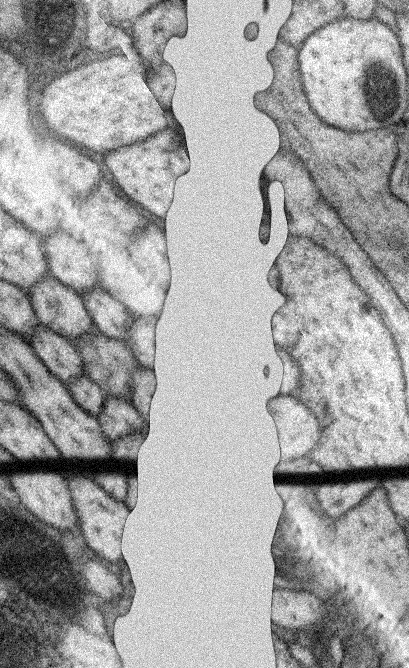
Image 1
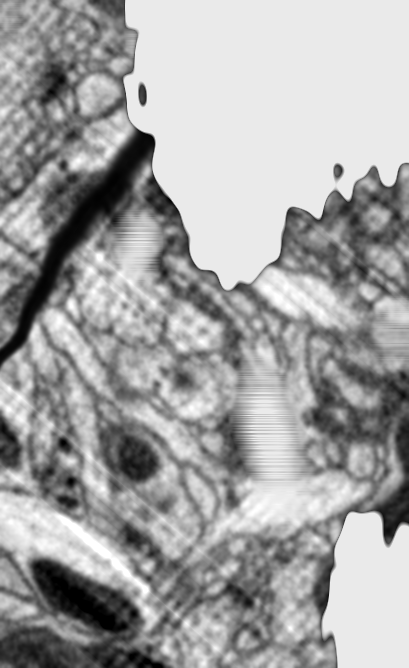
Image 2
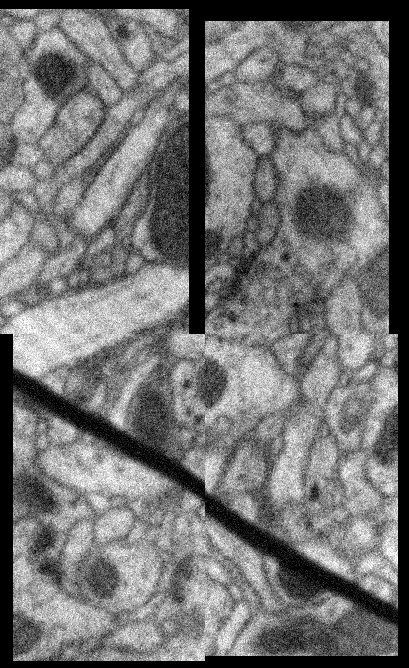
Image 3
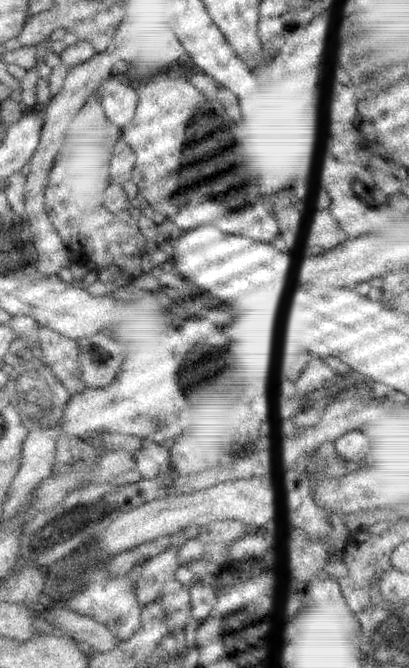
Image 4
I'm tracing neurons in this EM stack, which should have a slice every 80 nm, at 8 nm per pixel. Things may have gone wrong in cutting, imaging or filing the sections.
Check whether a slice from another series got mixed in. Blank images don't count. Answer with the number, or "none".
1

